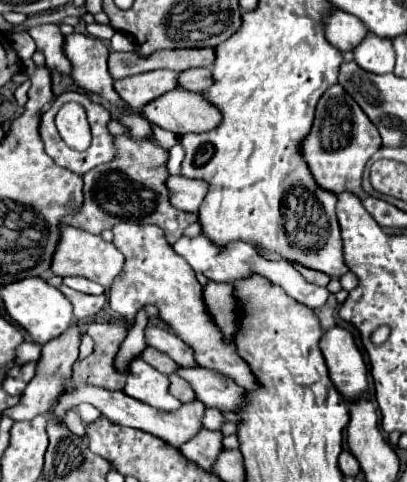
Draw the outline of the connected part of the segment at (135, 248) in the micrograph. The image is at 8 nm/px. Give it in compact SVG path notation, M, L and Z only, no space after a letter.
M118 223L114 225L114 245L126 257L122 273L110 287L110 307L126 319L134 319L140 303L152 303L160 309L160 317L186 341L196 353L198 365L218 371L240 387L258 389L258 381L248 363L236 353L234 345L226 345L218 327L210 321L202 305L202 285L198 283L192 267L172 249L162 229L154 225Z

